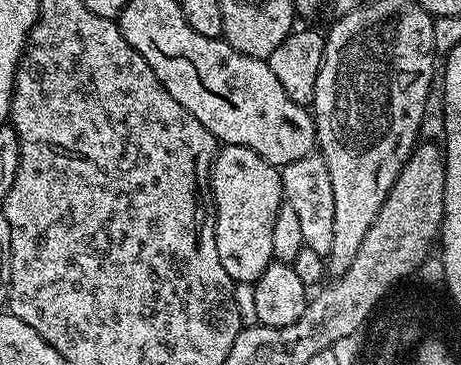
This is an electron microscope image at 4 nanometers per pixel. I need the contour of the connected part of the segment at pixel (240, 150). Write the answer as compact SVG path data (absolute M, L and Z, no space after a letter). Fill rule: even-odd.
M223 145L216 152L215 163L211 167L211 194L215 196L215 238L217 239L217 256L221 259L221 267L225 267L225 271L230 275L232 281L236 283L242 283L242 281L254 283L258 281L259 276L271 266L273 260L273 219L277 219L277 211L285 204L283 178L280 170L265 159L261 159L261 155L257 155L257 151L253 151L249 147Z

